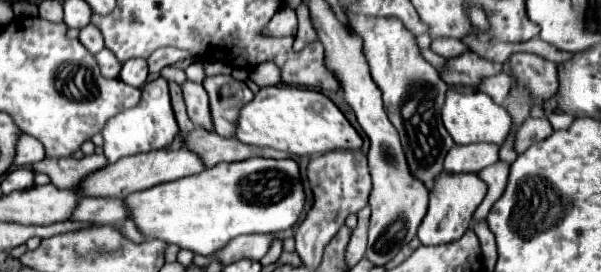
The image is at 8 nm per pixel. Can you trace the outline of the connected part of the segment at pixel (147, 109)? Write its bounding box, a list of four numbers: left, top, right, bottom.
[102,78,178,162]

